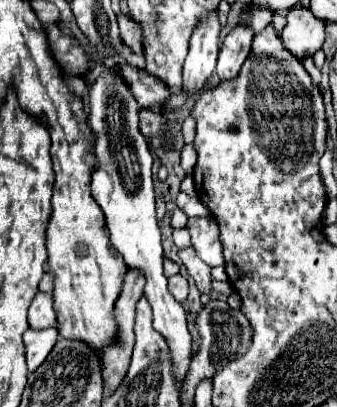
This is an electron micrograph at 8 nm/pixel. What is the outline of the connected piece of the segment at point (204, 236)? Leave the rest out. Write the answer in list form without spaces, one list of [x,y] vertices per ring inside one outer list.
[[[191,217],[187,223],[187,229],[191,233],[191,243],[193,243],[193,249],[197,251],[197,255],[209,267],[223,265],[219,227],[207,217]]]

